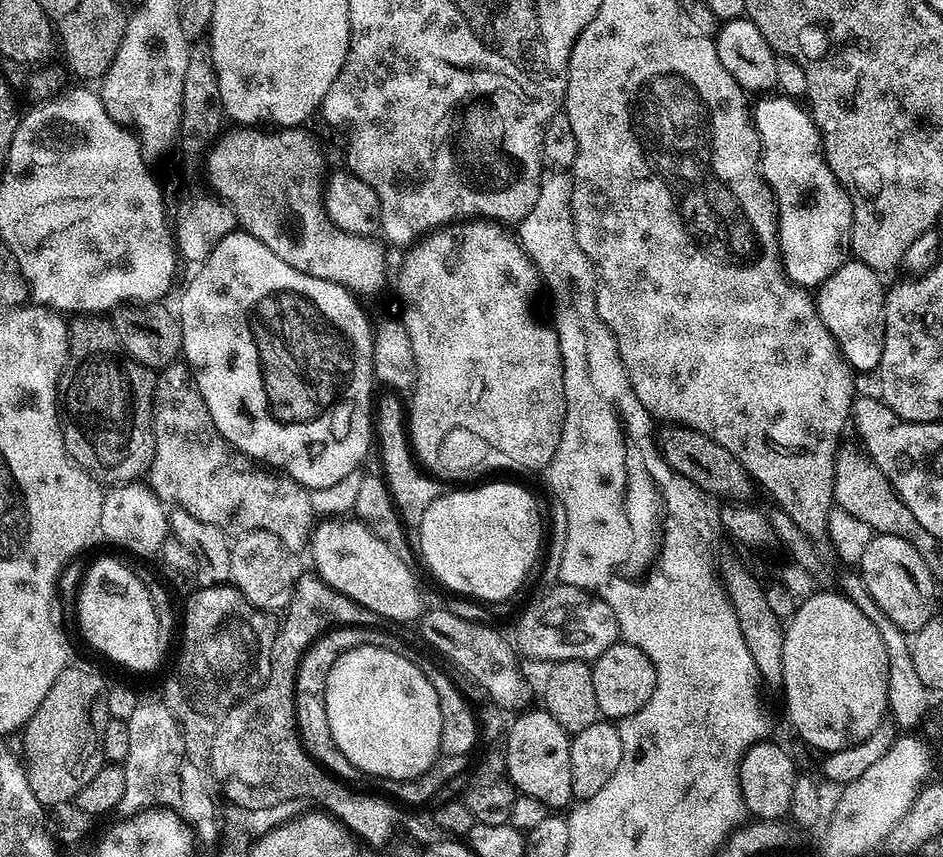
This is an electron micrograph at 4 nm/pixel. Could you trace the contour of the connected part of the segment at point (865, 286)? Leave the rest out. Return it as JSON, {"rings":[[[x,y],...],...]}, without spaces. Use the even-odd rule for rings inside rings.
{"rings":[[[849,258],[841,268],[834,270],[815,293],[816,313],[826,330],[835,338],[844,355],[844,361],[857,373],[875,373],[880,366],[884,345],[884,293],[881,273],[862,261]]]}

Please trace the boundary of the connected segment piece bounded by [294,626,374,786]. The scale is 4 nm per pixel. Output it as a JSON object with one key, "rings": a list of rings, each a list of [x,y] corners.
{"rings":[[[343,626],[329,628],[305,650],[304,657],[300,659],[300,665],[296,671],[296,685],[294,686],[296,733],[300,735],[300,744],[321,768],[331,772],[337,780],[347,782],[352,786],[360,786],[356,784],[365,783],[366,777],[348,761],[346,754],[342,754],[342,750],[338,750],[338,746],[334,742],[334,734],[330,734],[330,722],[326,722],[324,717],[324,686],[328,683],[330,666],[334,666],[334,662],[338,662],[338,658],[342,658],[342,654],[346,654],[346,650],[354,650],[363,644],[373,643],[374,636],[372,635],[374,632],[370,628],[346,628]]]}

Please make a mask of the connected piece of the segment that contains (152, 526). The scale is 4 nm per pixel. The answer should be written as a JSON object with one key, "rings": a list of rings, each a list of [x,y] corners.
{"rings":[[[133,482],[130,484],[118,484],[109,487],[104,494],[102,502],[102,518],[100,519],[101,537],[105,536],[112,544],[117,544],[120,548],[125,548],[128,552],[133,552],[136,556],[156,556],[159,557],[164,551],[164,544],[170,539],[168,530],[169,509],[163,500],[160,500],[151,487],[144,482]]]}

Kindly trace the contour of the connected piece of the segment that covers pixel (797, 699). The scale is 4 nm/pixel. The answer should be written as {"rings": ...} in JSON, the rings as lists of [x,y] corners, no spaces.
{"rings":[[[839,591],[816,592],[801,599],[796,612],[784,628],[782,646],[782,674],[784,682],[784,704],[788,707],[788,720],[796,727],[796,732],[820,754],[846,750],[874,734],[889,715],[886,682],[888,663],[886,645],[882,642],[874,622],[854,606]]]}

